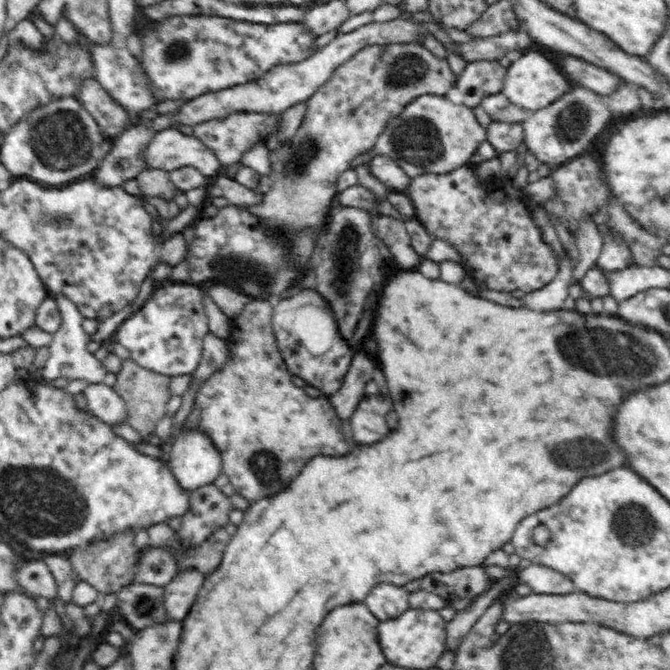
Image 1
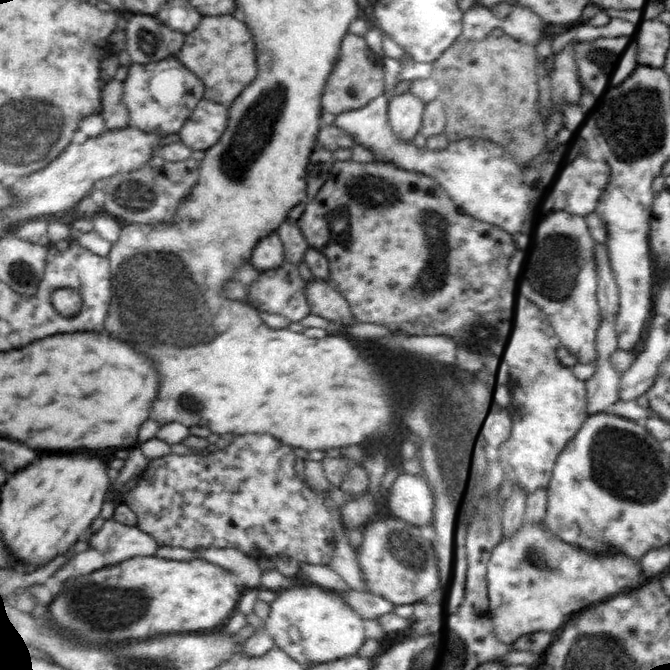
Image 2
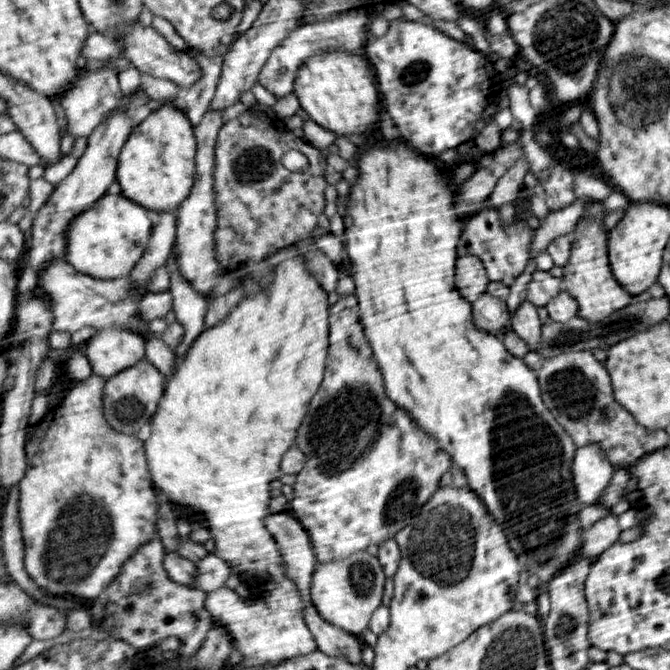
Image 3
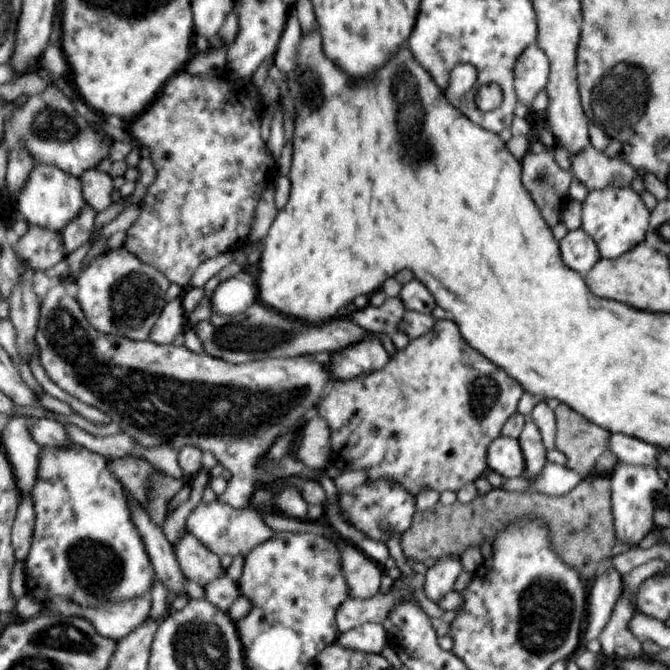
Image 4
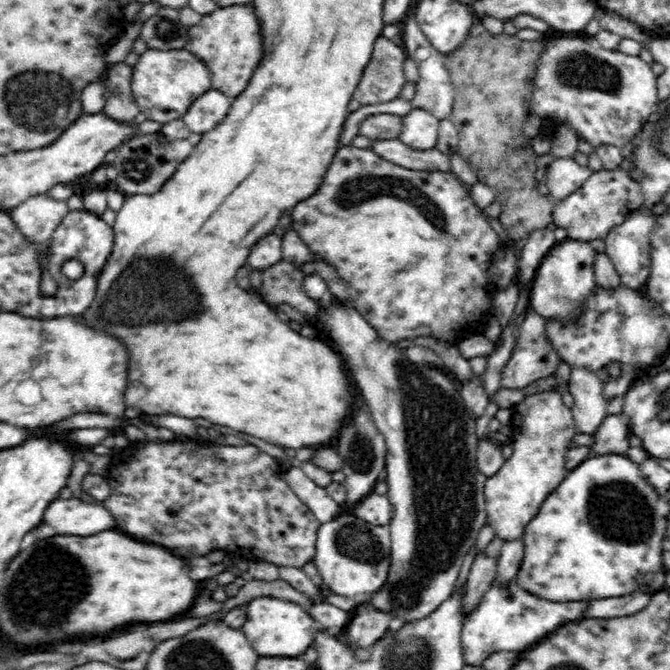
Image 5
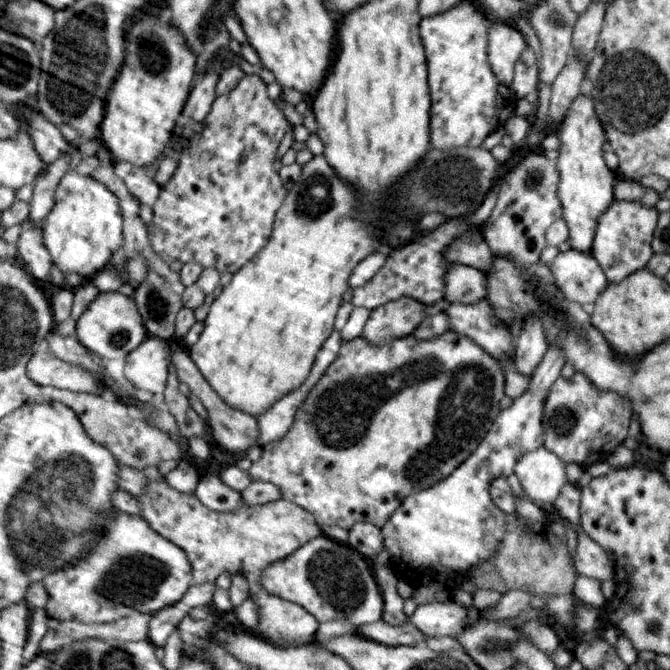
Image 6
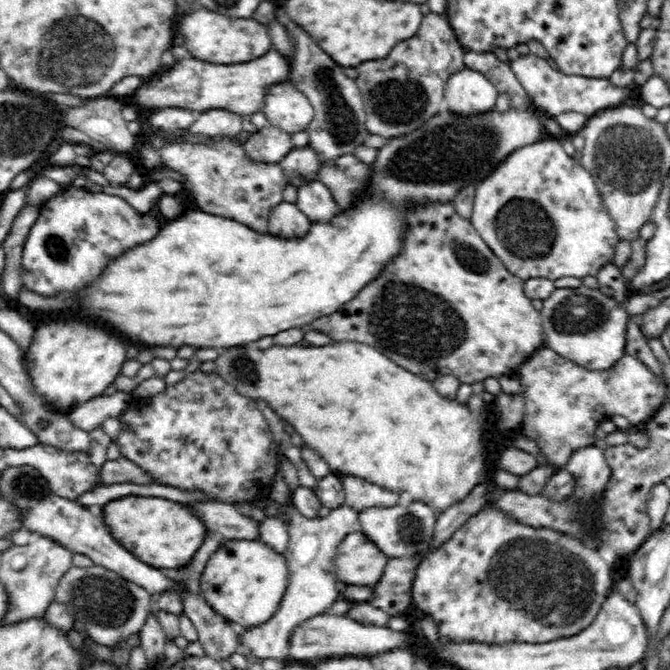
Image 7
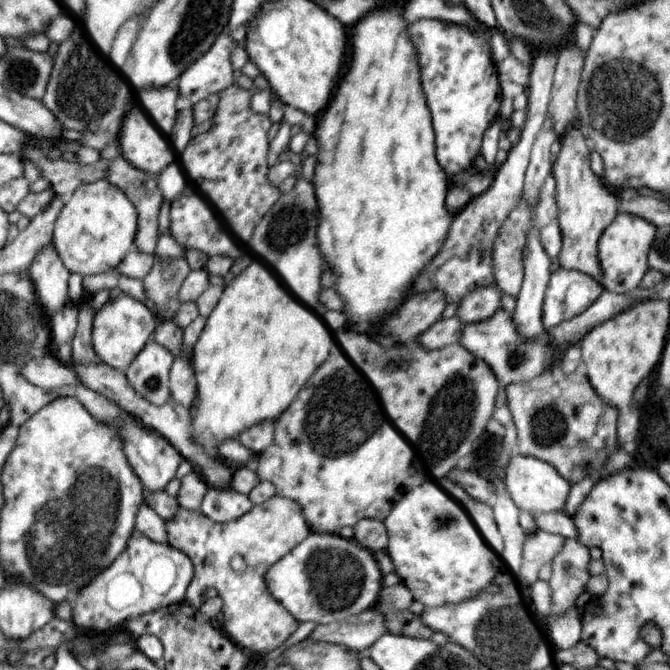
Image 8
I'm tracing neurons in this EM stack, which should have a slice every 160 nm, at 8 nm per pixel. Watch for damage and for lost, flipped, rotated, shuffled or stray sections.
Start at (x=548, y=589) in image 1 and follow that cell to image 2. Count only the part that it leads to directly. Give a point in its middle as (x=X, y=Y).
(x=21, y=265)

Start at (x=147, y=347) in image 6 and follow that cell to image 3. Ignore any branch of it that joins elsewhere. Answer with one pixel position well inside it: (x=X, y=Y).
(x=130, y=401)

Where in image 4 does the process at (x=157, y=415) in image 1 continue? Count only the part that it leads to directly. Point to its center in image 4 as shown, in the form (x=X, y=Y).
(x=581, y=525)

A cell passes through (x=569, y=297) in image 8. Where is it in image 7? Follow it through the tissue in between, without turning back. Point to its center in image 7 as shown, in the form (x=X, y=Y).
(x=286, y=107)

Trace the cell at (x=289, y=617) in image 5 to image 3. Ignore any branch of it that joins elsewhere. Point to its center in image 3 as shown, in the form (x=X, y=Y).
(x=108, y=239)

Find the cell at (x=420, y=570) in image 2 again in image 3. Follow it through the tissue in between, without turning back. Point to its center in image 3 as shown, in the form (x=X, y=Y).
(x=113, y=351)

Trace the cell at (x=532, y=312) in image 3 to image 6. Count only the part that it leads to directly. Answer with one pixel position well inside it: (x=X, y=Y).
(x=463, y=284)

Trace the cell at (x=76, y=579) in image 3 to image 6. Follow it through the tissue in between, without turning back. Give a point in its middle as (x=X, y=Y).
(x=70, y=478)

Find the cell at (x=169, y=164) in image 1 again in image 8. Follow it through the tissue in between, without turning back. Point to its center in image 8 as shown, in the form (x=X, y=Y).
(x=327, y=580)

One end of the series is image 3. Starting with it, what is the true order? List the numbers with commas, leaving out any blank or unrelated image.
3, 7, 8, 6, 2, 5, 4, 1

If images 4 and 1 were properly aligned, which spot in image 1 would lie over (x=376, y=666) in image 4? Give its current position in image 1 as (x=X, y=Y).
(x=9, y=315)

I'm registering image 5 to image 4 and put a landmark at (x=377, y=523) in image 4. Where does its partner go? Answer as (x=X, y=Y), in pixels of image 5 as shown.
(x=511, y=259)

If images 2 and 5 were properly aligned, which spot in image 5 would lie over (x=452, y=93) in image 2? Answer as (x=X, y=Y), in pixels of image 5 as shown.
(x=468, y=101)

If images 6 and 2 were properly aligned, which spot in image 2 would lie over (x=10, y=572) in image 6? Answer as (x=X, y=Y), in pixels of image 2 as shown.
(x=654, y=576)

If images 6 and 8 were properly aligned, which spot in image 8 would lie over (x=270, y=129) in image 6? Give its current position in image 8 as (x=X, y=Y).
(x=255, y=136)

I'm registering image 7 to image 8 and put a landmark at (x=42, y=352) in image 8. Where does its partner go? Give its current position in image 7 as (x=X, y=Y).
(x=371, y=644)

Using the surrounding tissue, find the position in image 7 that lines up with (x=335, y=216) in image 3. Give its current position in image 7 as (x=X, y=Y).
(x=227, y=349)

